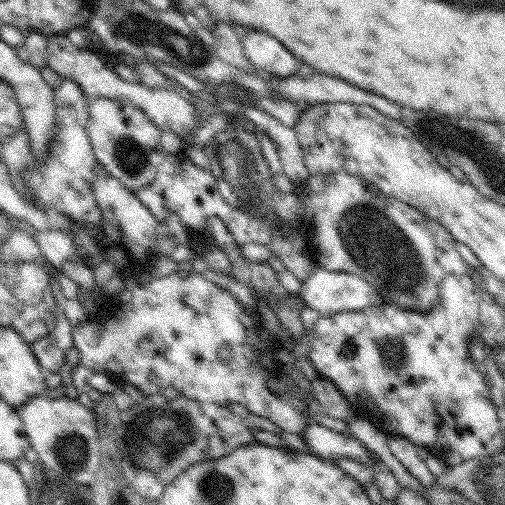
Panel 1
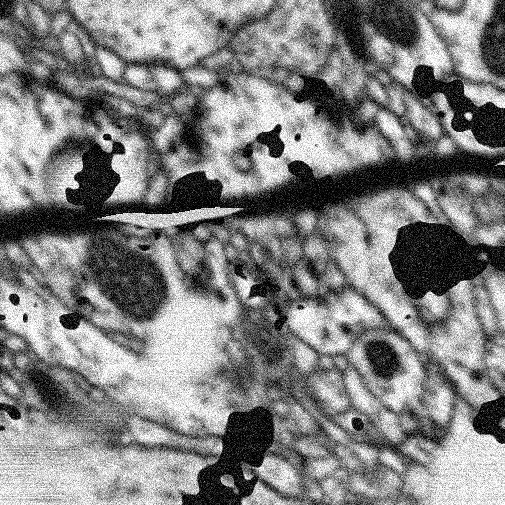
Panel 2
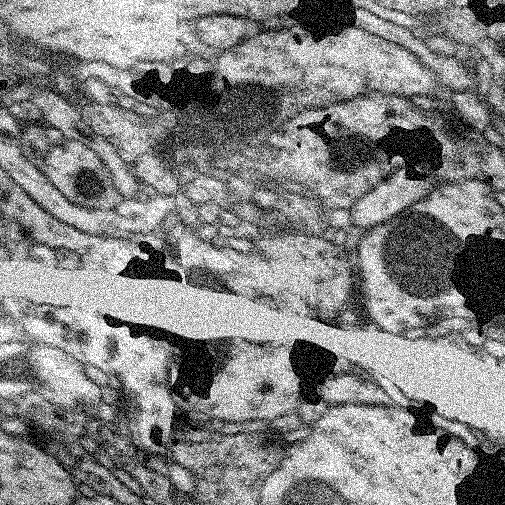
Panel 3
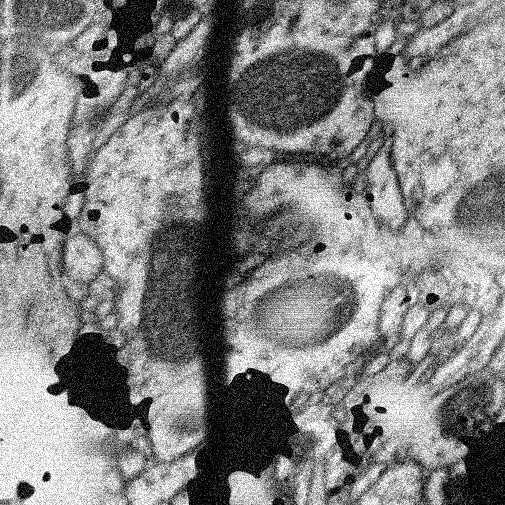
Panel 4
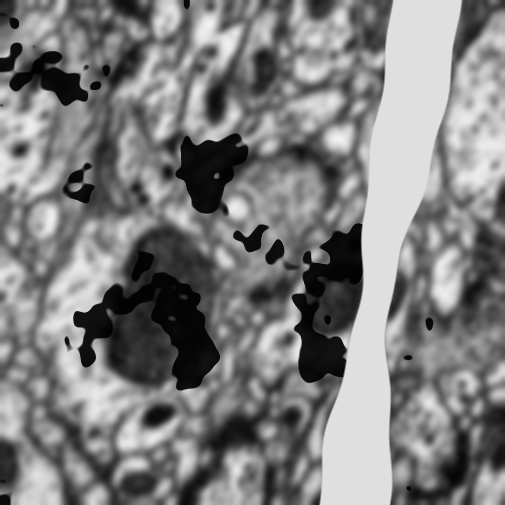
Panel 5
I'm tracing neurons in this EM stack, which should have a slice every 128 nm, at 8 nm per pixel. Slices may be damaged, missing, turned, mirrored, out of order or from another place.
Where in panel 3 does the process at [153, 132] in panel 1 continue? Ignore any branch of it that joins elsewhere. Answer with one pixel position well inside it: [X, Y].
[79, 176]

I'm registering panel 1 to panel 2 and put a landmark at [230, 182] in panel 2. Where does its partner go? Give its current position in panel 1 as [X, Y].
[244, 320]

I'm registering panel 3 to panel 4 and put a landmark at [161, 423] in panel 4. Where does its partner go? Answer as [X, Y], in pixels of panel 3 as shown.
[76, 152]

